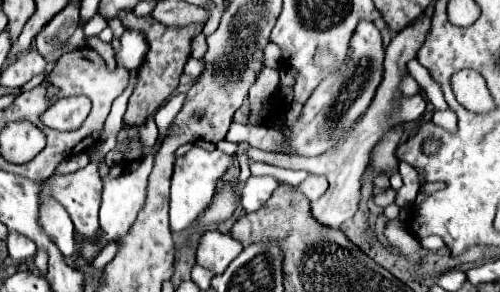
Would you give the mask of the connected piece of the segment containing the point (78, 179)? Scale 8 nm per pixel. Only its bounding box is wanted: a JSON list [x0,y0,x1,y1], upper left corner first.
[38,152,104,240]

